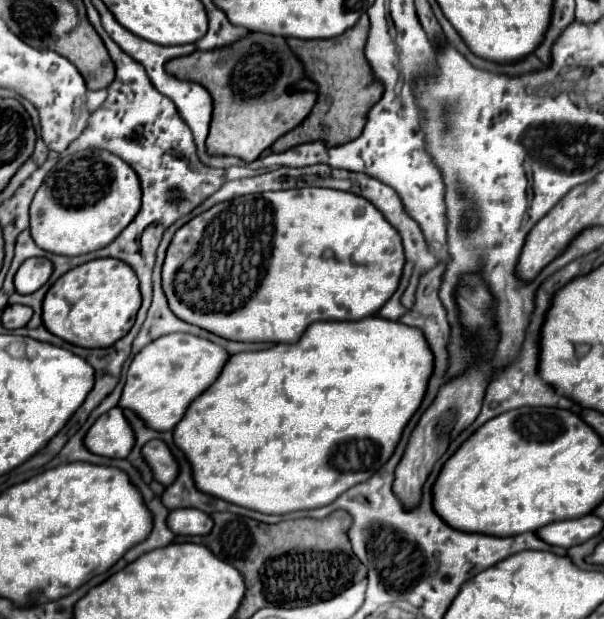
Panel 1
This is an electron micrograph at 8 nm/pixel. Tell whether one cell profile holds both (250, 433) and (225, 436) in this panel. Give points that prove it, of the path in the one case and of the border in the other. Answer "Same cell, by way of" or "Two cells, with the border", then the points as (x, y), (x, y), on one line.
Same cell, by way of (237, 436)

